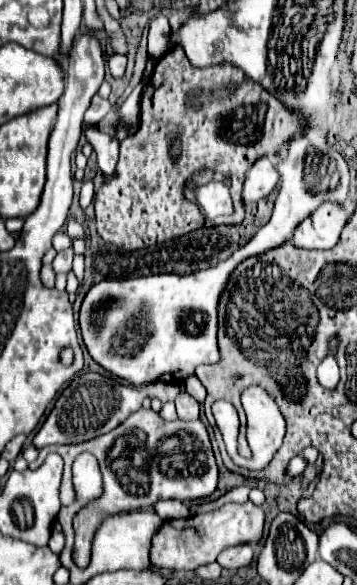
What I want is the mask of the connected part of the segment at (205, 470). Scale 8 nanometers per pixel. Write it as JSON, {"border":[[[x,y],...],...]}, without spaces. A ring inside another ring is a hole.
{"border":[[[141,408],[135,414],[131,414],[117,430],[111,430],[109,434],[103,434],[101,438],[93,438],[89,442],[77,444],[77,446],[47,446],[39,452],[39,458],[29,464],[31,470],[39,468],[49,452],[57,452],[65,460],[65,470],[63,470],[63,480],[61,480],[61,504],[71,504],[75,498],[73,486],[71,486],[71,464],[75,460],[75,454],[79,452],[91,452],[95,458],[99,458],[99,466],[103,472],[103,494],[89,502],[83,510],[77,512],[73,518],[73,528],[75,528],[75,546],[73,546],[73,562],[79,568],[87,568],[91,560],[91,542],[99,526],[107,516],[121,514],[121,512],[137,512],[143,508],[153,508],[159,500],[181,500],[181,502],[191,502],[191,500],[201,500],[209,498],[217,490],[217,480],[219,480],[219,470],[215,464],[215,456],[211,450],[209,434],[207,428],[201,420],[185,422],[167,422],[163,420],[157,412],[151,408]],[[117,438],[125,438],[127,444],[133,444],[129,448],[129,484],[121,482],[121,476],[111,468],[111,450]]]}

